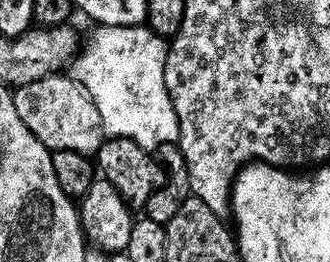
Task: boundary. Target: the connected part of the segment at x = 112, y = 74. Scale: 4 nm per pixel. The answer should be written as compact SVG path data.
M96 26L92 37L87 38L82 51L70 64L70 75L88 92L100 115L100 121L109 137L121 136L138 142L138 146L155 150L160 144L179 141L178 118L166 90L164 71L170 47L169 41L147 26Z

